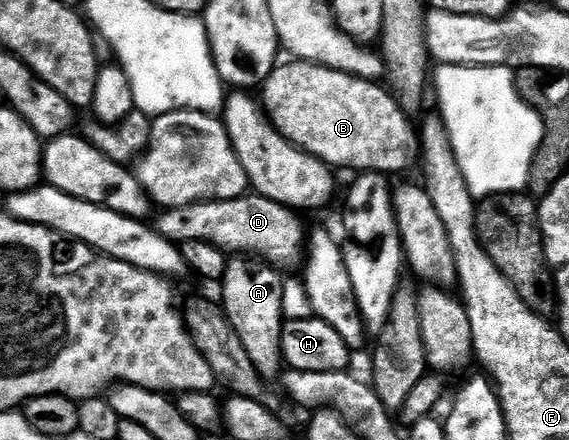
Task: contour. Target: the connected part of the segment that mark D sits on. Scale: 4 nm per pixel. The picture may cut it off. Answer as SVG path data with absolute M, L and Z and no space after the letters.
M244 195L224 201L197 201L176 209L163 209L157 228L160 235L176 243L187 240L210 241L224 251L260 255L262 258L280 263L279 261L293 260L305 249L303 225L295 213L298 212L294 208L277 203L268 197Z

